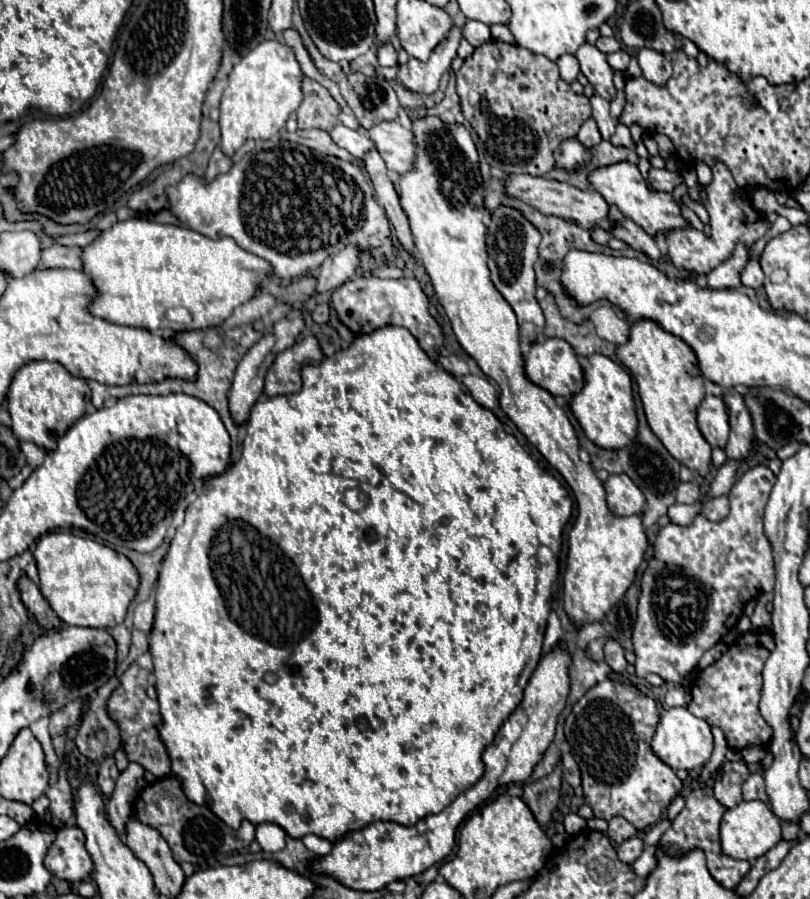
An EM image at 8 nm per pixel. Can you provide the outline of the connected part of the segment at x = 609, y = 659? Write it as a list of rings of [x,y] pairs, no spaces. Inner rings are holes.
[[[607,640],[605,642],[605,662],[617,674],[623,674],[625,668],[627,668],[627,660],[623,656],[623,648],[615,640]]]

